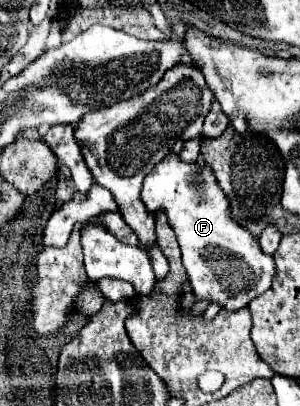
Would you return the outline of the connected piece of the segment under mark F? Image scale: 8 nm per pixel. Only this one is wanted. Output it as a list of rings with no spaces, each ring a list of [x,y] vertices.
[[[171,152],[147,174],[141,200],[151,214],[165,212],[169,218],[197,300],[217,302],[225,310],[241,310],[269,290],[277,272],[273,256],[259,248],[259,238],[253,238],[249,230],[233,220],[229,214],[229,198],[217,186],[217,178],[213,178],[209,166],[183,162]]]

